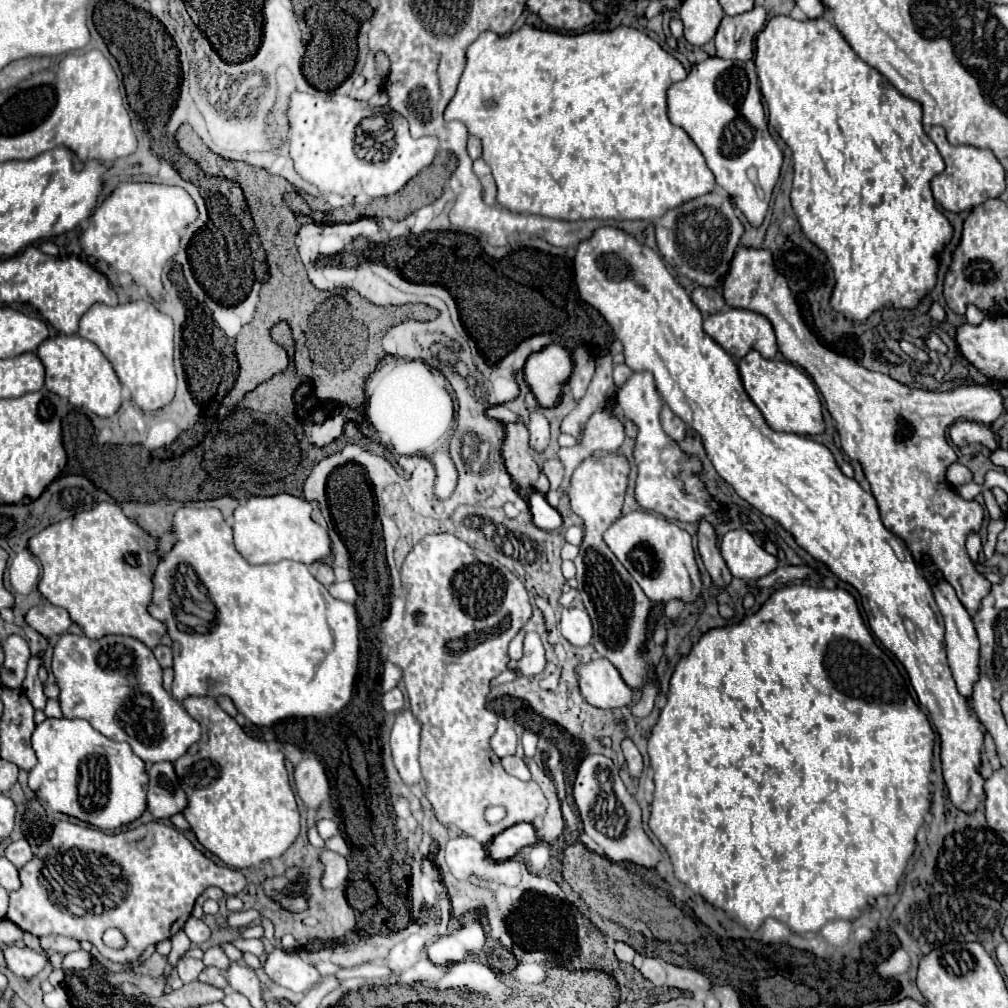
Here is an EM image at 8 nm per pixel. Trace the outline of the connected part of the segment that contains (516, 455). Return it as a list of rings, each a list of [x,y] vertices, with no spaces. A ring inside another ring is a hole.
[[[506,424],[506,440],[502,446],[502,456],[508,474],[520,488],[530,488],[538,476],[540,468],[534,462],[530,444],[528,444],[528,430],[520,424]]]

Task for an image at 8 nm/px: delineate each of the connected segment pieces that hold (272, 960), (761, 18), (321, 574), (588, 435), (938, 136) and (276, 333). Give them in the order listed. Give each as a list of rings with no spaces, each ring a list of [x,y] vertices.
[[[276,948],[264,962],[264,972],[280,986],[294,992],[310,990],[318,980],[320,972],[300,958],[298,952],[282,952]]]
[[[756,6],[750,12],[738,16],[724,16],[716,32],[716,56],[726,60],[748,62],[754,56],[754,36],[766,24],[766,10]]]
[[[314,562],[314,564],[310,566],[310,572],[314,574],[314,578],[316,578],[320,584],[324,584],[324,586],[334,584],[334,570],[332,570],[328,564],[324,564],[324,562]]]
[[[612,386],[610,392],[606,392],[606,400],[602,402],[602,408],[598,408],[590,420],[586,422],[586,430],[584,430],[584,438],[580,444],[572,446],[572,448],[560,448],[558,450],[558,458],[564,462],[566,472],[562,478],[562,484],[558,488],[558,496],[562,498],[570,486],[570,476],[574,472],[574,468],[588,458],[590,454],[594,454],[596,450],[602,452],[616,452],[622,442],[624,442],[624,424],[612,414],[614,406],[616,406],[616,394],[618,394],[618,386]]]
[[[940,126],[930,128],[928,136],[936,144],[936,148],[940,150],[940,154],[946,162],[946,170],[932,180],[934,198],[944,210],[948,210],[948,212],[972,210],[990,198],[998,198],[1006,190],[1006,172],[992,150],[988,150],[988,148],[982,150],[982,148],[974,148],[974,146],[952,146],[946,140],[946,134]]]
[[[280,322],[280,324],[276,324],[274,328],[272,328],[272,338],[280,344],[280,346],[284,346],[286,350],[288,350],[288,354],[292,356],[294,354],[294,340],[292,340],[292,330],[290,330],[290,326],[286,324],[286,322]]]

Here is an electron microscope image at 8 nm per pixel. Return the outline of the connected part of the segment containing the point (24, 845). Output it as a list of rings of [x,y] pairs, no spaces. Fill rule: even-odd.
[[[18,840],[18,842],[12,842],[8,848],[6,848],[6,858],[16,866],[16,868],[22,868],[26,862],[30,862],[34,858],[34,852],[30,848],[30,844],[26,840]]]

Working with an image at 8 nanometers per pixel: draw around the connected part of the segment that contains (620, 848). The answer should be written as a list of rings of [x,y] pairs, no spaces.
[[[588,754],[580,764],[574,782],[574,800],[584,824],[584,832],[604,850],[604,856],[616,864],[632,862],[644,868],[654,868],[662,860],[662,852],[642,830],[642,812],[618,776],[614,762],[602,754]]]

